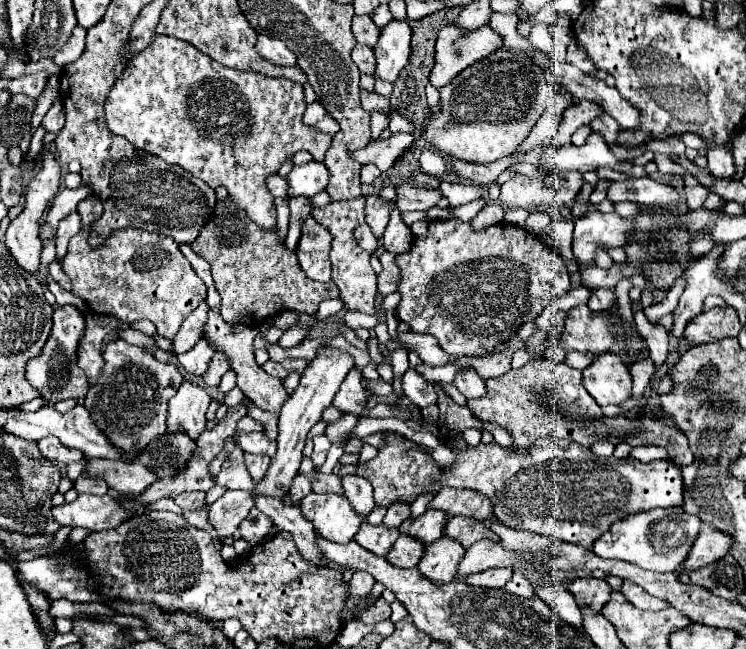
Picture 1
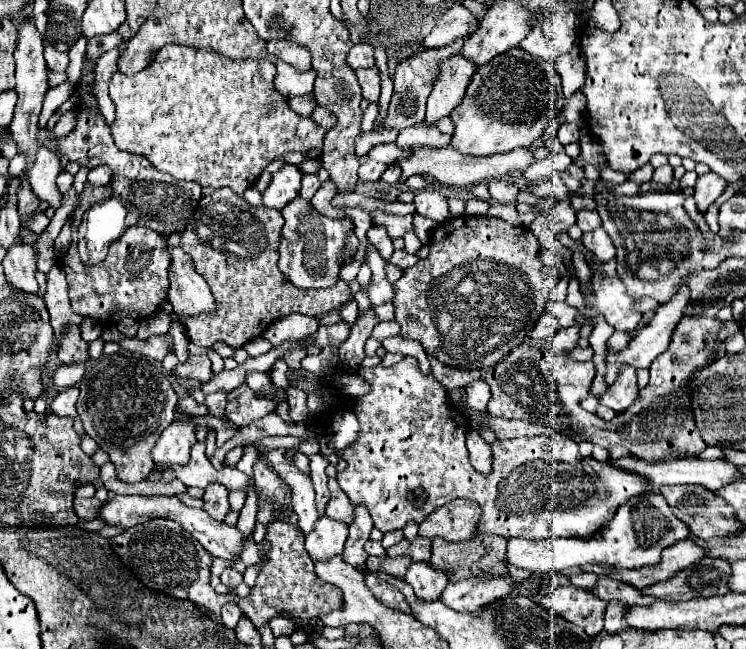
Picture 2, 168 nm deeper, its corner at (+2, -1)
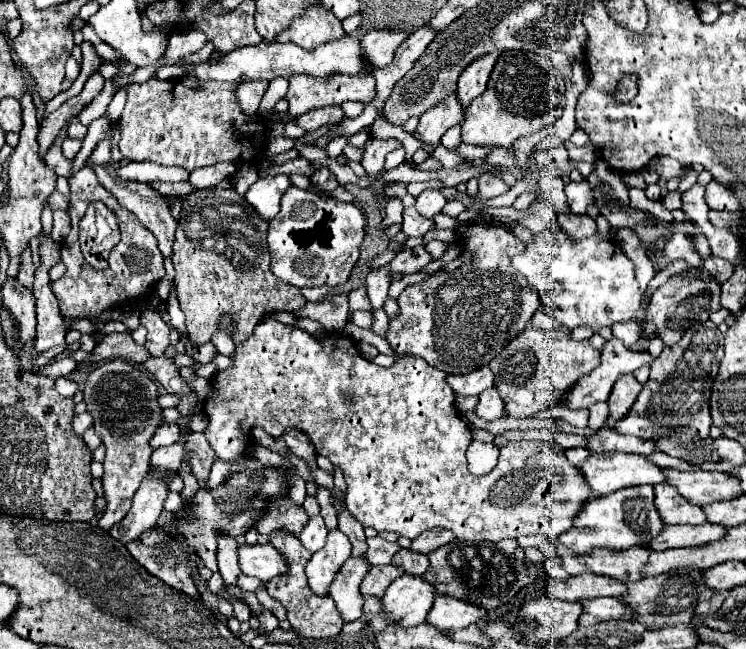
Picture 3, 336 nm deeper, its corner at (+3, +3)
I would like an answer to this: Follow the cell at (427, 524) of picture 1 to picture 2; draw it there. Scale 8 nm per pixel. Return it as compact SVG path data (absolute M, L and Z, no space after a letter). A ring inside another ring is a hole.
M417 536L415 540L407 540L403 538L399 544L387 548L389 556L411 556L413 560L429 560L431 556L431 540L429 538L421 538Z

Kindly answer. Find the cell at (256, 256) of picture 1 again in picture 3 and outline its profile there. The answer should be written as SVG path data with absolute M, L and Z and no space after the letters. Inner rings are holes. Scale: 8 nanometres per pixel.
M202 190L182 200L182 212L172 246L174 252L172 262L176 268L174 284L178 290L180 308L186 316L186 328L194 344L210 342L210 338L218 332L218 320L224 312L230 312L234 316L236 320L234 342L240 342L252 334L254 326L262 320L262 316L278 310L294 312L306 304L306 298L300 294L298 288L280 282L280 278L276 278L270 272L266 234L268 234L268 222L260 220L260 216L252 212L252 206L244 200L244 196L238 196L234 190Z

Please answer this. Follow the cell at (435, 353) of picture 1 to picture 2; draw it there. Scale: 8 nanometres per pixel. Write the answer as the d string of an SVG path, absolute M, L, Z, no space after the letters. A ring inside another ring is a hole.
M429 356L431 368L433 368L433 376L445 386L445 388L465 388L465 384L469 384L471 380L479 380L481 372L477 370L459 370L459 368L451 368L441 364L437 358Z

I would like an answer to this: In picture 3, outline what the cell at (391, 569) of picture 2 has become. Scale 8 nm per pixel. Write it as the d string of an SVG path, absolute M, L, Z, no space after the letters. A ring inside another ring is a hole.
M388 564L388 566L372 566L362 582L362 596L372 596L376 600L382 600L386 588L404 572L400 572L400 568Z

